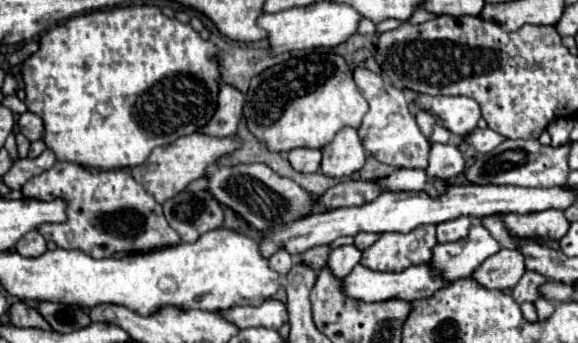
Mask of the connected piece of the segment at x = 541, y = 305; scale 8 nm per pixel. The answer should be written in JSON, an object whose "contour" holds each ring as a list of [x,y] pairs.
{"contour":[[[538,298],[534,304],[537,311],[538,321],[540,322],[551,316],[556,309],[554,303],[545,298]]]}

